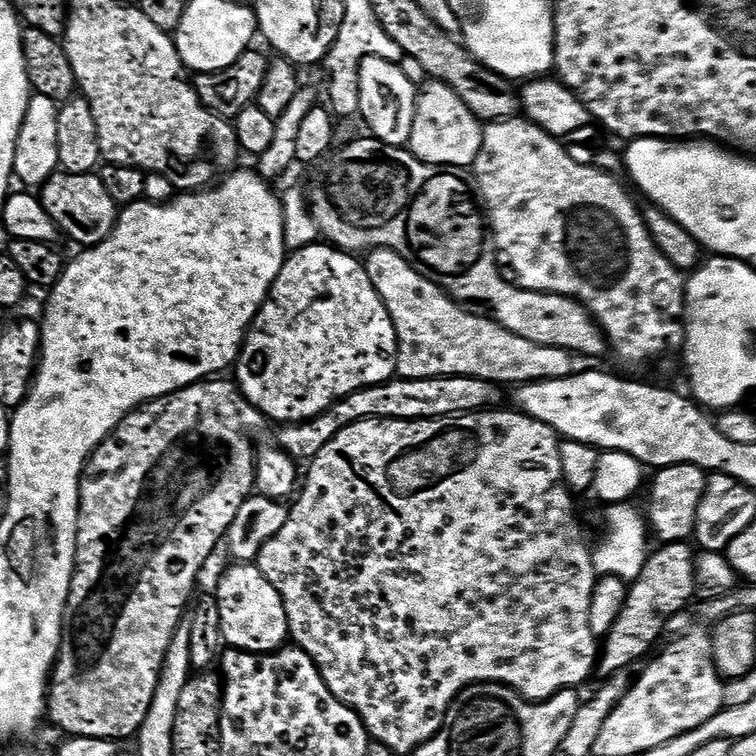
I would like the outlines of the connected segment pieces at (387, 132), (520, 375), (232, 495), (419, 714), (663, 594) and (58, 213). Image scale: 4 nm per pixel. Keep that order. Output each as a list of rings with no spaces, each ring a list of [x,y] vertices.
[[[366,58],[358,74],[358,90],[360,91],[359,115],[364,116],[373,137],[390,146],[399,148],[407,145],[410,130],[414,126],[414,110],[416,109],[417,85],[402,74],[399,64],[391,64],[382,58]]]
[[[374,248],[371,252],[363,257],[362,263],[366,274],[370,278],[370,282],[374,282],[374,290],[378,290],[378,298],[382,298],[382,302],[386,306],[386,310],[390,314],[390,318],[394,322],[394,330],[396,331],[396,376],[401,380],[417,380],[418,378],[438,378],[439,376],[469,376],[470,378],[482,378],[488,380],[492,384],[501,386],[519,386],[521,384],[529,384],[530,382],[538,382],[539,380],[557,380],[558,378],[566,378],[572,375],[574,371],[573,353],[555,348],[554,346],[538,346],[538,342],[526,342],[526,338],[518,338],[518,334],[514,334],[510,330],[506,330],[495,320],[479,316],[476,312],[470,312],[467,308],[452,299],[440,285],[434,283],[430,278],[426,278],[418,270],[414,270],[414,266],[410,266],[410,262],[406,262],[406,258],[402,258],[394,250],[389,248]]]
[[[209,378],[202,380],[198,384],[191,384],[182,390],[178,390],[169,396],[163,396],[157,400],[150,400],[147,404],[140,405],[135,412],[130,412],[126,418],[122,418],[122,422],[114,429],[106,439],[103,440],[96,451],[89,458],[88,463],[84,466],[84,475],[80,482],[80,517],[78,518],[78,534],[76,535],[76,569],[72,575],[72,585],[68,594],[68,611],[66,613],[67,623],[70,625],[70,644],[72,640],[72,656],[65,655],[62,660],[62,666],[57,667],[54,672],[54,679],[50,684],[48,693],[48,707],[46,709],[47,719],[53,720],[62,731],[68,732],[69,737],[85,736],[86,738],[98,738],[99,740],[114,740],[123,742],[127,736],[135,737],[137,732],[146,722],[146,716],[150,713],[151,703],[154,702],[155,691],[158,690],[159,678],[163,674],[163,664],[166,658],[166,652],[170,647],[171,639],[174,638],[175,631],[178,630],[180,621],[186,616],[184,607],[188,604],[188,599],[192,596],[192,591],[196,588],[196,579],[200,576],[200,571],[204,568],[204,563],[211,558],[216,552],[216,547],[221,547],[222,541],[227,537],[230,526],[234,522],[234,518],[238,514],[238,510],[248,501],[249,496],[253,495],[256,486],[256,454],[257,449],[252,448],[252,431],[255,428],[260,428],[266,424],[266,417],[253,406],[250,401],[240,393],[239,387],[231,379],[228,378]]]
[[[485,410],[482,412],[466,412],[462,416],[443,416],[437,420],[359,420],[350,426],[346,426],[338,436],[335,436],[310,462],[312,468],[312,493],[305,500],[294,504],[294,514],[286,518],[286,526],[270,538],[262,546],[262,550],[256,555],[254,561],[256,567],[262,570],[266,582],[278,590],[282,602],[286,606],[286,618],[288,619],[288,631],[291,639],[295,641],[300,649],[318,665],[322,666],[324,681],[330,691],[344,704],[355,708],[356,713],[364,719],[364,725],[368,727],[368,735],[377,744],[385,744],[388,748],[398,754],[411,754],[418,746],[422,746],[434,734],[440,732],[444,720],[448,717],[448,711],[454,707],[456,695],[467,692],[471,684],[507,684],[508,687],[526,697],[527,700],[549,700],[554,694],[571,688],[579,689],[579,684],[588,680],[588,675],[598,668],[598,638],[590,628],[590,606],[594,598],[594,590],[598,575],[595,572],[592,561],[593,549],[588,546],[588,540],[584,537],[584,528],[576,517],[576,504],[573,493],[564,482],[562,474],[562,458],[560,457],[560,440],[556,431],[534,418],[525,416],[519,410],[512,412],[500,412],[501,410]]]
[[[688,542],[660,544],[657,552],[653,551],[647,557],[636,580],[631,581],[625,605],[602,644],[602,664],[609,668],[609,673],[623,672],[631,669],[635,660],[643,661],[653,651],[651,648],[661,643],[660,635],[664,627],[688,603],[693,603],[696,596],[697,553],[692,552],[691,547],[693,545]]]
[[[57,170],[39,189],[38,195],[46,214],[50,214],[57,229],[84,248],[101,244],[114,230],[120,213],[120,206],[114,202],[114,198],[110,198],[110,193],[106,186],[102,186],[99,175],[91,172],[70,174]]]

